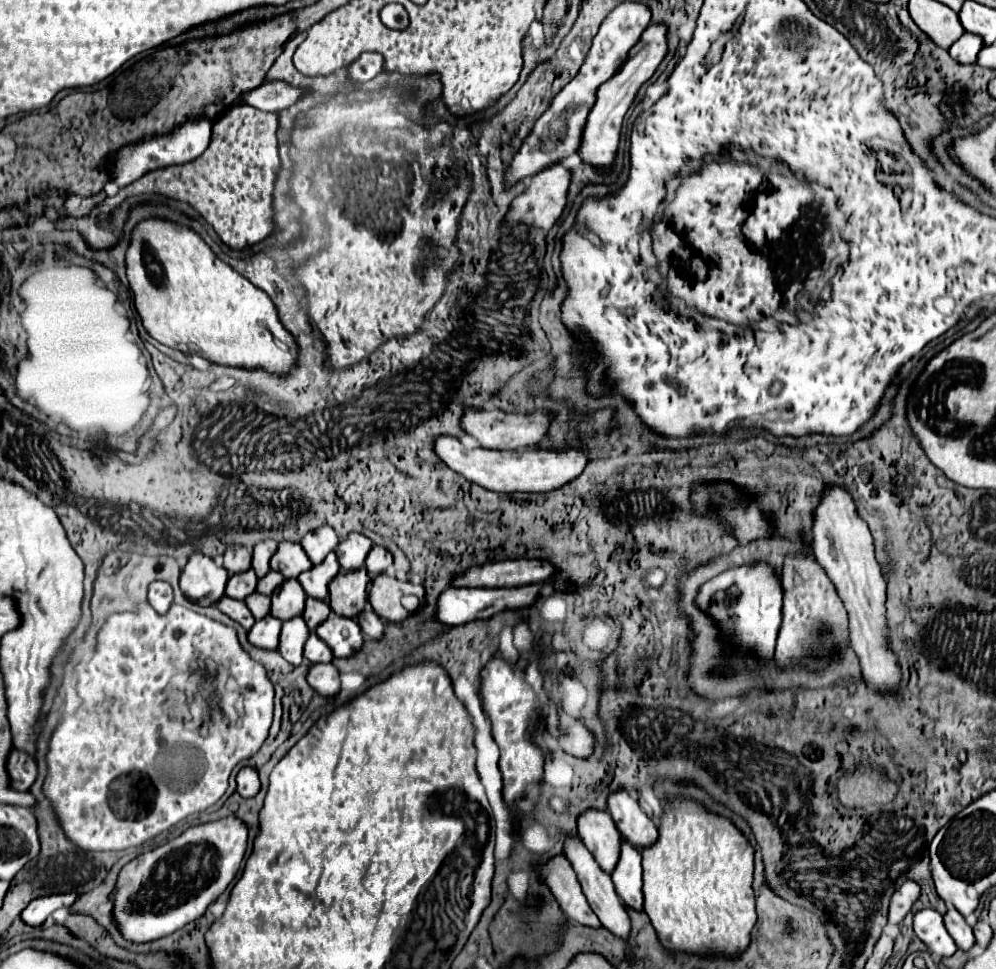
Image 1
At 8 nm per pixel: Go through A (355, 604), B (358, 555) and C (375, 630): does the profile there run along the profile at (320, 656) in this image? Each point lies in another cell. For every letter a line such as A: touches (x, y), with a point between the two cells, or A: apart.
A: apart
B: apart
C: apart

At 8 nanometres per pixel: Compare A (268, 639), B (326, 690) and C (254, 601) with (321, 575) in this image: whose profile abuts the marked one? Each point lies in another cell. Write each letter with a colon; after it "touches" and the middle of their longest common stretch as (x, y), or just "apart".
A: apart
B: apart
C: apart

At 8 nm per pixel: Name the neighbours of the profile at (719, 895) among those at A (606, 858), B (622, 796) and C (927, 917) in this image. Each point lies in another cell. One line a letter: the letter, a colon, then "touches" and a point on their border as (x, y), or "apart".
A: apart
B: touches (653, 842)
C: apart

